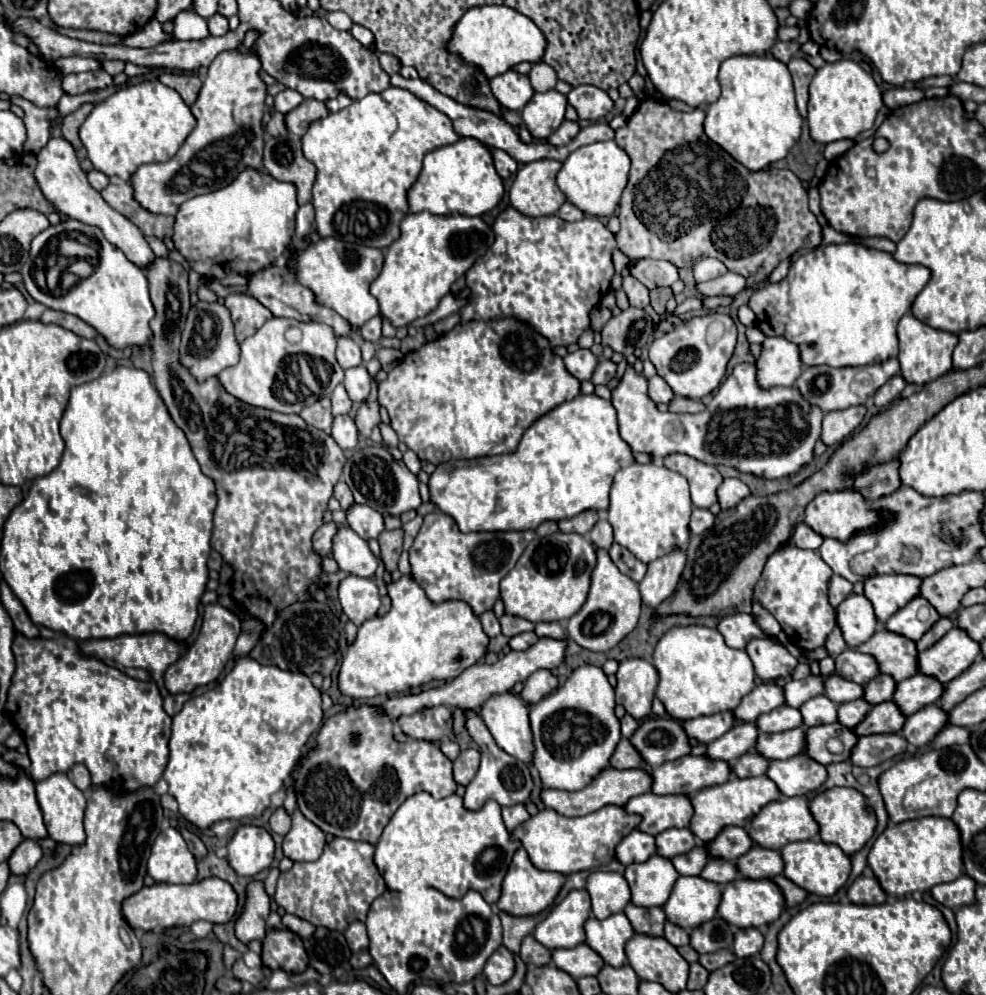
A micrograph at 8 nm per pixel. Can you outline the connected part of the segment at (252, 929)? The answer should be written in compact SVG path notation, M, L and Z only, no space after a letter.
M252 880L246 886L244 910L236 920L236 938L244 944L252 940L264 940L266 918L270 914L270 896L266 894L262 880Z

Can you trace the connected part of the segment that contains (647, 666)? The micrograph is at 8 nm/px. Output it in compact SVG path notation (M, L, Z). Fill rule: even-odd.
M628 658L620 662L616 680L616 704L636 720L648 716L658 684L656 668L642 658Z

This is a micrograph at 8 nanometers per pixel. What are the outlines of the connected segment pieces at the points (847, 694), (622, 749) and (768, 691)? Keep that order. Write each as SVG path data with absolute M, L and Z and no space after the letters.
M830 674L830 676L824 680L824 694L826 694L832 702L836 702L836 704L844 704L844 702L850 702L850 700L862 698L864 688L862 688L860 684L842 680L842 678L836 676L836 674Z
M622 738L610 758L610 768L616 768L616 770L632 770L632 768L638 768L642 762L640 754L636 754L636 750L632 750L632 746L628 746L628 740Z
M758 684L750 694L746 694L740 704L732 710L736 722L756 722L760 714L766 714L782 706L784 694L782 688L772 684Z

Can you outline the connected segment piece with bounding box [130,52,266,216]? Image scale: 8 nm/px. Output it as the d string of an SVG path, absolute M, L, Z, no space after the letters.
M224 52L216 56L216 60L208 68L208 76L198 92L196 102L190 106L198 124L188 134L178 154L168 162L142 164L130 178L134 200L144 210L152 214L162 214L162 216L174 216L182 202L186 202L188 198L194 198L196 194L206 194L208 190L218 190L220 186L226 186L228 182L232 182L232 178L236 178L240 170L244 170L244 166L262 168L260 158L262 158L262 146L264 146L262 116L264 116L266 84L260 80L258 70L260 70L260 62L256 56L238 54L238 52Z

